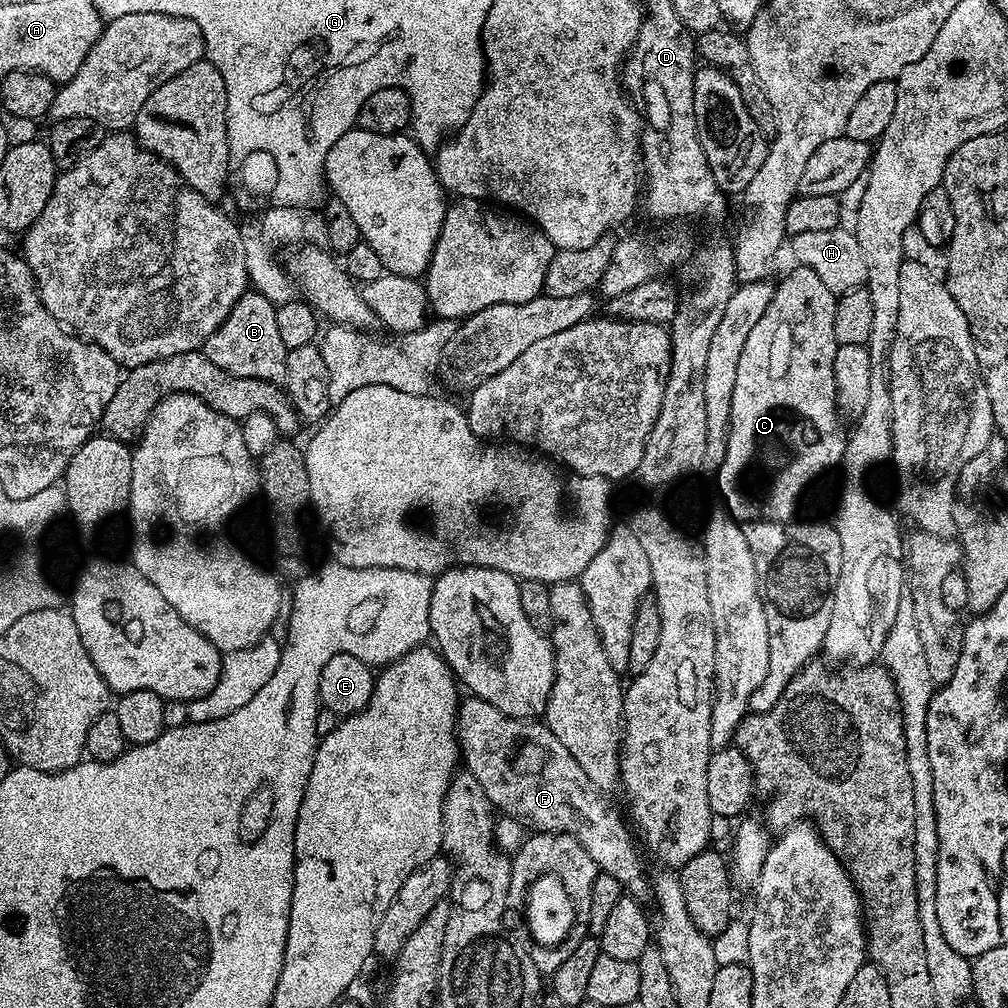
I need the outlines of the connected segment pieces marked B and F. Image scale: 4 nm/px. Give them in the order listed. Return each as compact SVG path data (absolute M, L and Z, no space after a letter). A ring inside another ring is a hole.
M255 290L244 293L242 298L230 310L230 314L210 334L203 346L203 354L218 366L218 370L226 370L226 374L234 374L238 378L258 378L271 384L280 384L286 374L286 358L289 349L283 344L277 327L275 312L277 305L271 304L266 297Z
M469 695L467 699L461 699L456 710L458 752L463 767L474 774L482 790L486 790L486 798L490 798L493 809L500 811L501 808L500 812L505 817L513 817L525 825L533 824L536 832L564 832L572 836L582 846L582 850L590 854L603 875L616 878L625 893L636 898L642 897L644 872L640 869L640 862L628 838L629 829L623 819L620 821L618 817L612 816L611 810L600 798L601 793L586 778L586 774L582 774L578 762L570 758L570 750L566 750L562 742L552 737L552 732L543 722L516 720L513 716L503 716L494 704L480 700L477 696Z

